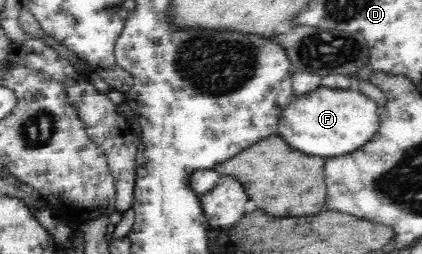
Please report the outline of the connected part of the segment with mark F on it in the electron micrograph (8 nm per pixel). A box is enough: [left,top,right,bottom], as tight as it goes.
[276,86,380,156]

